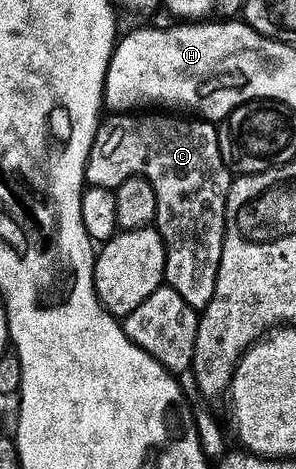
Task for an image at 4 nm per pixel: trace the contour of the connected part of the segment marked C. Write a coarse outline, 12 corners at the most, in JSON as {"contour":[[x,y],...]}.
{"contour":[[102,123],[86,183],[151,182],[166,285],[215,294],[235,178],[218,127]]}

